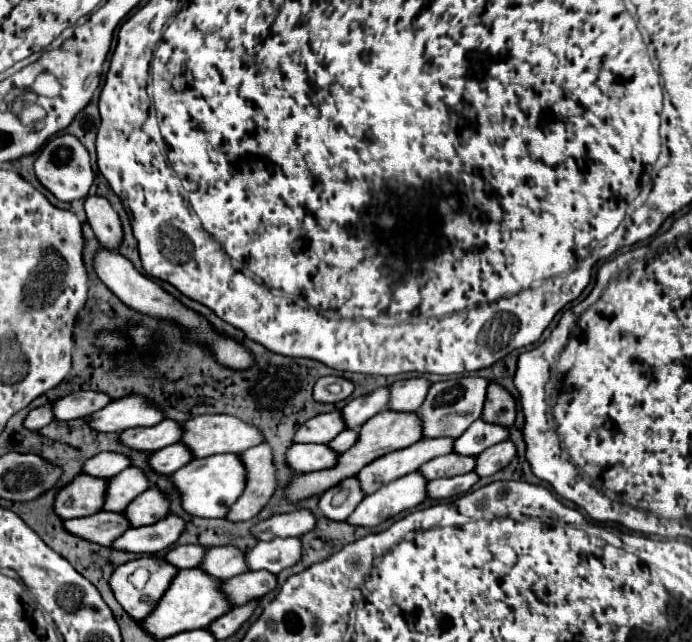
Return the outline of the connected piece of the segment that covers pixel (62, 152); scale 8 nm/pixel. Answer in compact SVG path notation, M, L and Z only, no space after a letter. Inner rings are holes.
M70 134L54 136L44 144L40 150L36 162L34 162L34 172L40 184L50 190L60 202L72 202L88 196L88 190L94 182L94 172L90 166L90 156L88 150L82 146L82 142Z

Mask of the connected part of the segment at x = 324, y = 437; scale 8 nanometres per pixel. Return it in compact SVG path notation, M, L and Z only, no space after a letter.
M340 412L318 414L296 430L294 442L296 444L328 444L342 430L344 430L344 422L340 424Z

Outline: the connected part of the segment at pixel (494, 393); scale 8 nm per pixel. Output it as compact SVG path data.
M488 384L482 420L488 424L498 424L508 428L514 424L514 418L516 418L516 404L510 392L504 390L500 384Z

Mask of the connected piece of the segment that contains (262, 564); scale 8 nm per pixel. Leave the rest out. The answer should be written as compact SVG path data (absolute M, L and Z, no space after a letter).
M272 538L270 542L258 542L252 552L246 552L248 570L268 570L280 574L280 570L294 566L300 560L298 538Z

